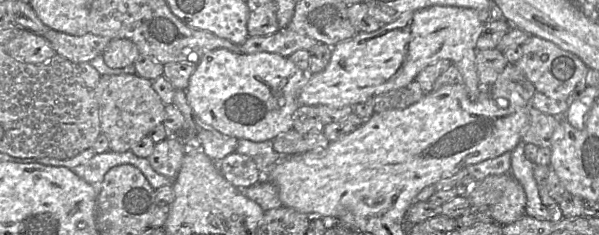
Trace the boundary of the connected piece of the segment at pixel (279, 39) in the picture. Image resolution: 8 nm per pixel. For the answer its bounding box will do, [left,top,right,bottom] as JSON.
[238,28,320,57]

